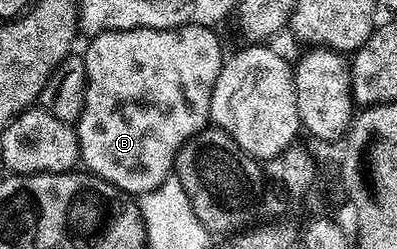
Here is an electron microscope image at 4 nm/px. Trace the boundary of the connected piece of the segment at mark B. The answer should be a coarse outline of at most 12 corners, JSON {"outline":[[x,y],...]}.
{"outline":[[97,33],[82,164],[122,193],[175,168],[183,33]]}

